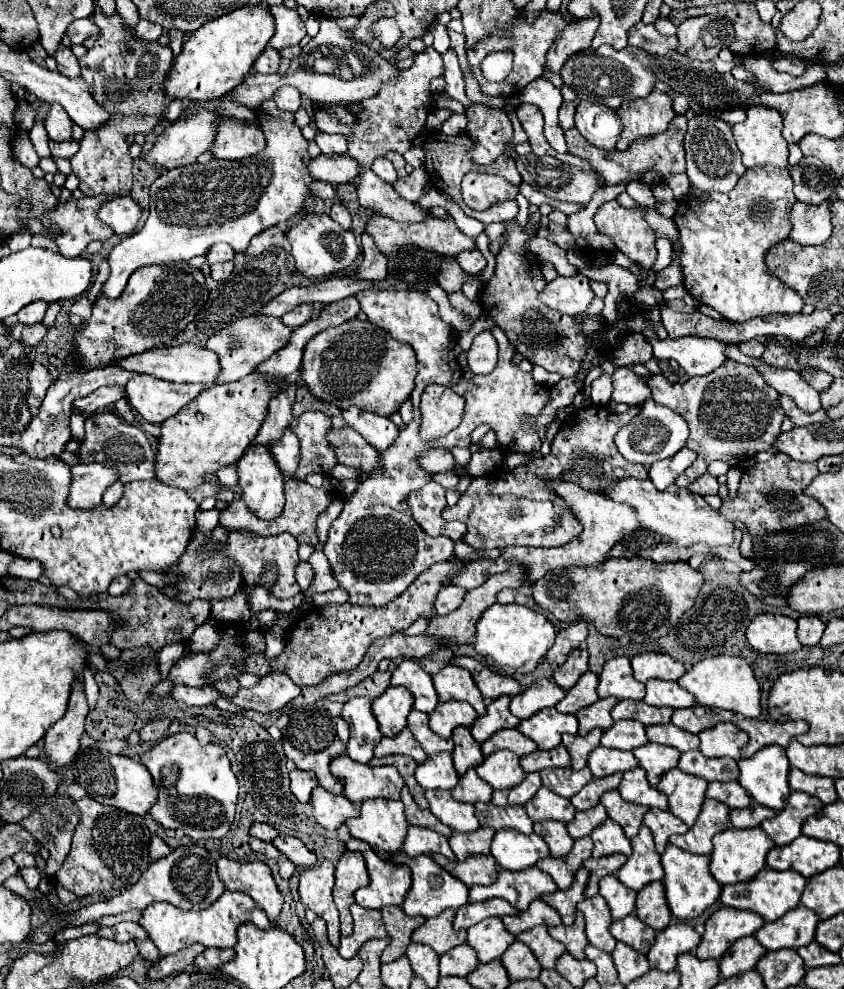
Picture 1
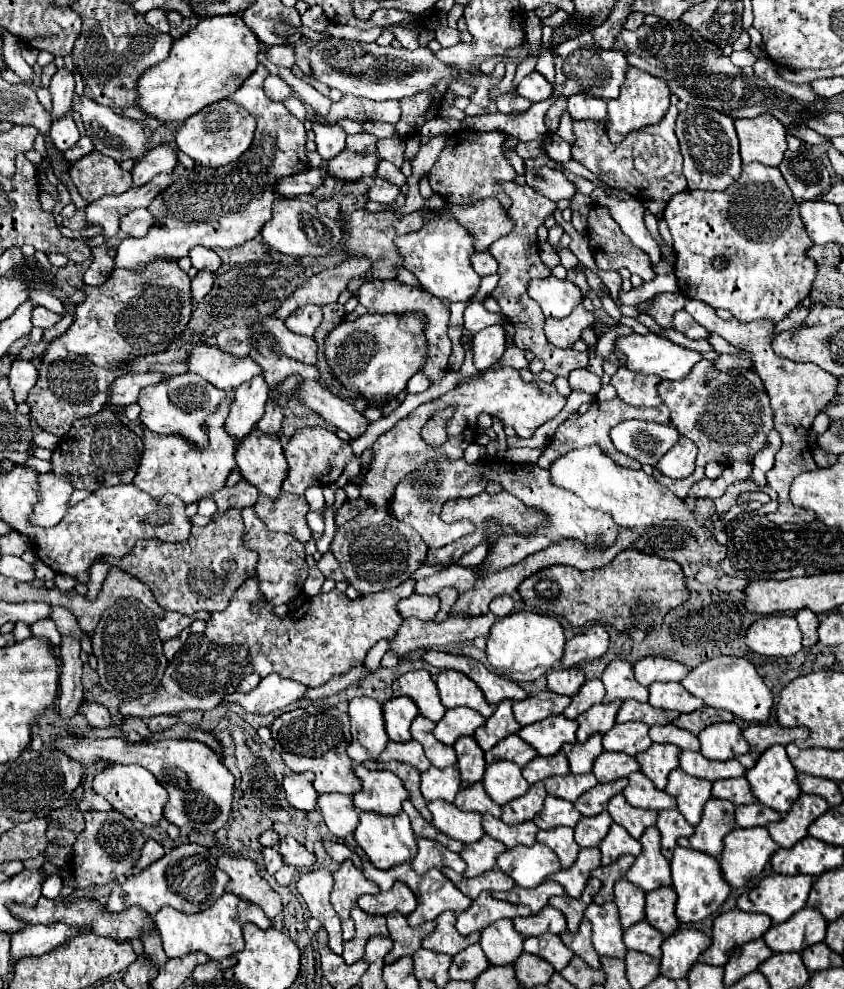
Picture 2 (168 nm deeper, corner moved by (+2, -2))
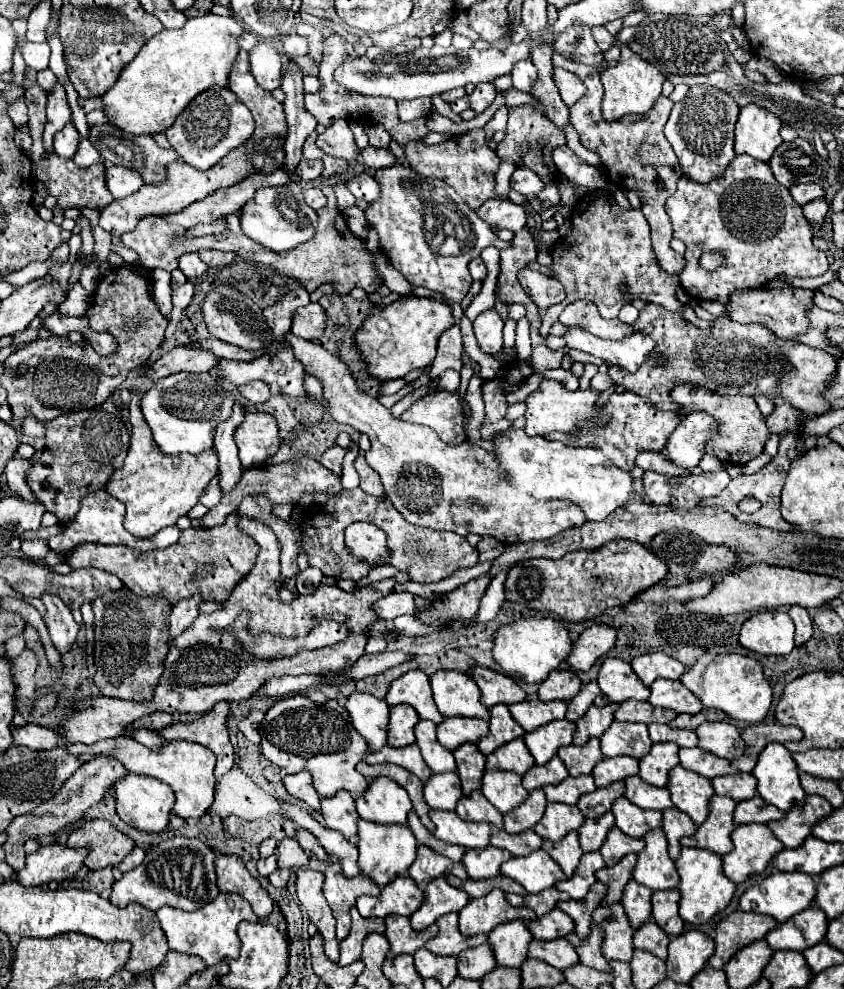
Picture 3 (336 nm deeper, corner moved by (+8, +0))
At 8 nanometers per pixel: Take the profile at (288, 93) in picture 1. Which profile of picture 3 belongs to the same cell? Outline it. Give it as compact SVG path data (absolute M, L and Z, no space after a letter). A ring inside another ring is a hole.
M260 42L254 50L250 50L250 68L256 78L256 82L272 92L280 88L282 82L282 54L268 46L266 42Z

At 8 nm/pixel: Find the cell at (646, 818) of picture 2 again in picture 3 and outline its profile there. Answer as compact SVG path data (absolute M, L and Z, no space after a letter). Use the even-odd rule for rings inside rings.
M624 796L616 798L616 802L612 804L612 814L616 818L616 826L632 838L642 838L648 830L662 824L662 812L640 810L638 806L632 806Z

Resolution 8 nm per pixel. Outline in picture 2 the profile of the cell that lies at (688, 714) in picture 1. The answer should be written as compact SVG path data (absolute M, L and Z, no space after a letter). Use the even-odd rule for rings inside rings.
M704 706L696 712L690 712L690 714L682 714L680 718L676 718L672 724L682 728L682 730L688 730L692 734L700 734L706 726L710 724L716 724L720 722L720 716L718 716L718 710L710 708L710 706Z

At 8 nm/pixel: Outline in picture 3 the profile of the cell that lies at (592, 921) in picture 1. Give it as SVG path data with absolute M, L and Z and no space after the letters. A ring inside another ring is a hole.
M620 904L598 906L592 912L592 920L602 928L602 954L606 960L622 960L628 962L632 958L632 934L634 930L628 926L628 918Z

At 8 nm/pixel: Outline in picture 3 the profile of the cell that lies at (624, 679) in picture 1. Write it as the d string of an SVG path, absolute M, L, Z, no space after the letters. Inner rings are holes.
M606 658L602 662L598 686L600 694L594 700L596 706L606 706L610 702L620 704L630 698L648 700L650 696L650 690L640 682L640 678L636 678L630 664L620 658Z

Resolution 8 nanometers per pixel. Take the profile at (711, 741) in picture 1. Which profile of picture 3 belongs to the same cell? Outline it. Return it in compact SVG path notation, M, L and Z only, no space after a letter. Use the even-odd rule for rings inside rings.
M704 722L698 730L698 746L714 756L720 756L720 758L736 758L738 754L738 748L742 746L742 738L740 738L740 732L736 730L734 724L728 724L728 722Z

